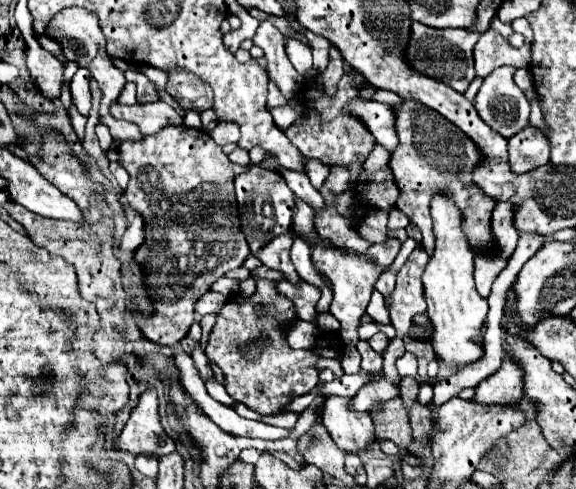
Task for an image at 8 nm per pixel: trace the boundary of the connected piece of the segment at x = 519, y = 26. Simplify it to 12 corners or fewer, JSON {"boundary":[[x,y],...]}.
{"boundary":[[525,18],[512,22],[514,32],[525,36],[525,44],[531,44],[533,33]]}

